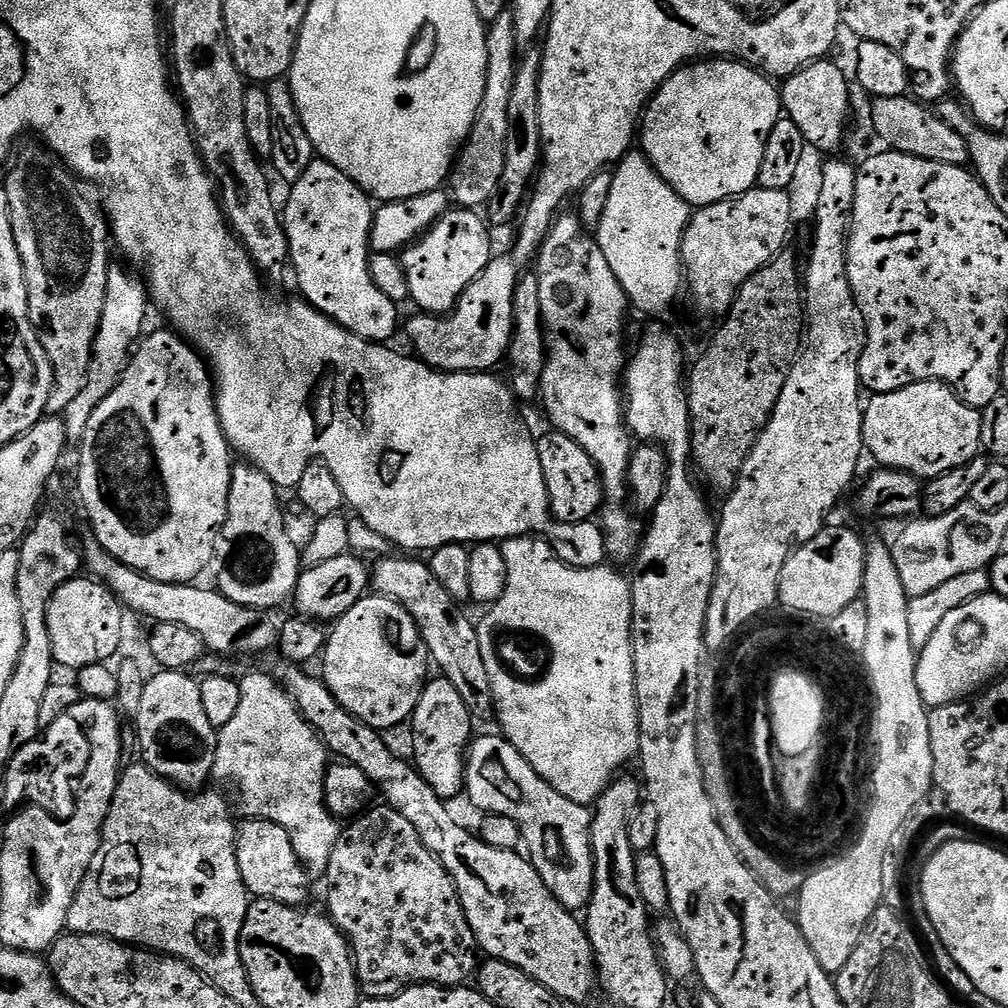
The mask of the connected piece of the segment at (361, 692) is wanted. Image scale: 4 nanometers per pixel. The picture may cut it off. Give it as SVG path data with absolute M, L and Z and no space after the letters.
M366 594L331 625L322 653L322 679L355 720L377 730L407 725L430 673L430 657L414 618L396 600Z

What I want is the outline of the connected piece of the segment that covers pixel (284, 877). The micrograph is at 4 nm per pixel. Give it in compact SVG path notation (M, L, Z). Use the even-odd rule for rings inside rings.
M241 819L236 825L236 857L238 870L242 870L242 882L253 897L262 900L277 900L279 904L293 906L304 906L309 903L307 901L309 874L301 864L298 854L294 854L294 842L290 842L290 834L286 834L282 826L269 820Z

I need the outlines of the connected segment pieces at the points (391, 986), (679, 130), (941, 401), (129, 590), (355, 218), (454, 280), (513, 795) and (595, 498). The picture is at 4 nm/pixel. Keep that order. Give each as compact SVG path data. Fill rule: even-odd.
M372 806L361 812L349 823L352 824L349 828L347 825L341 831L338 842L334 842L334 854L330 854L330 866L326 873L326 881L328 880L328 908L326 907L326 912L348 940L348 947L352 950L352 958L356 965L356 981L360 984L361 993L365 997L377 1000L378 998L397 996L414 984L434 983L442 988L467 985L478 971L478 959L476 960L478 945L474 930L470 930L470 922L466 922L466 914L462 910L458 890L454 886L446 866L442 866L442 862L438 862L438 858L434 858L434 854L430 854L430 850L426 850L422 838L418 838L418 830L414 830L414 826L410 826L410 821L407 818L402 818L402 814L398 814L398 810L387 806L376 807Z
M704 58L699 62L689 62L683 68L671 76L648 101L648 106L644 110L642 123L638 129L638 144L649 162L655 166L656 172L668 185L677 192L689 206L703 206L706 204L716 204L719 200L731 200L739 198L743 192L757 187L756 179L762 166L762 156L766 150L766 142L770 138L770 130L782 119L782 92L776 88L771 79L765 76L757 68L751 68L749 64L741 64L739 60L731 58Z
M927 380L893 392L877 392L864 409L864 446L877 465L931 478L968 464L981 451L980 412L963 404L951 387Z
M89 542L83 545L82 560L93 577L107 584L117 600L129 613L141 612L150 616L156 624L178 622L178 626L187 626L204 639L204 647L209 653L221 658L232 656L252 656L255 652L264 652L267 648L277 647L281 625L271 611L263 608L242 606L238 602L230 602L215 587L195 588L195 583L167 584L152 580L141 572L135 572L130 566L118 562L102 545Z
M319 158L313 159L306 174L291 188L288 201L282 204L282 219L288 235L290 267L295 283L300 283L299 295L355 336L373 342L391 341L401 309L382 294L370 276L368 239L374 204L368 193L338 166Z
M450 210L436 223L431 230L425 232L415 244L403 249L402 259L406 278L410 282L410 300L417 304L419 311L434 316L444 316L455 308L460 300L460 295L486 270L486 266L492 261L494 249L492 249L492 236L488 233L489 225L485 217L476 210Z
M503 735L480 736L473 739L466 757L466 796L472 799L476 808L481 808L481 813L494 816L505 816L517 823L522 837L523 847L528 847L527 855L538 870L542 882L550 890L550 894L564 908L569 910L587 909L588 900L592 897L592 812L585 805L570 802L550 782L537 774L534 766L526 762L526 758Z
M548 430L544 437L539 437L536 440L536 449L538 450L538 462L542 462L542 478L546 478L546 490L552 517L559 520L561 524L581 524L592 520L601 511L604 503L604 487L600 481L598 466L590 458L590 454L586 454L586 450L578 446L574 438L555 430Z

